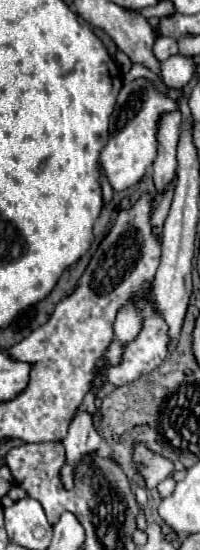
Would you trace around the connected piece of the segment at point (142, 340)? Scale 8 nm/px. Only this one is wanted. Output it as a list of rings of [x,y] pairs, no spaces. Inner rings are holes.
[[[153,300],[139,302],[143,312],[143,330],[131,342],[123,354],[123,362],[119,368],[107,368],[107,382],[113,386],[129,384],[131,380],[139,378],[155,370],[167,358],[167,324],[155,312]]]

